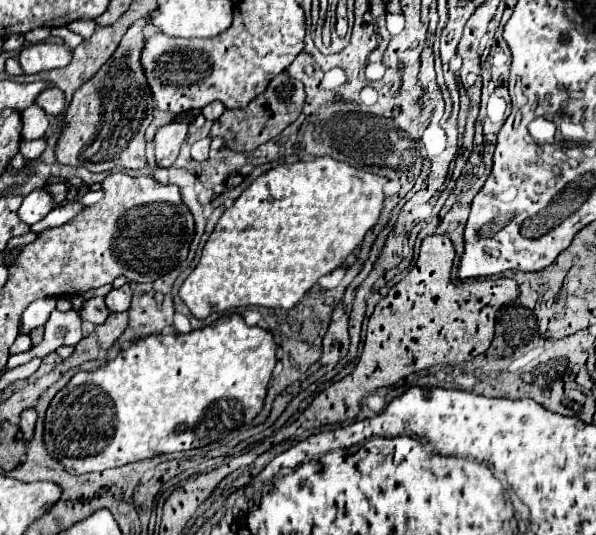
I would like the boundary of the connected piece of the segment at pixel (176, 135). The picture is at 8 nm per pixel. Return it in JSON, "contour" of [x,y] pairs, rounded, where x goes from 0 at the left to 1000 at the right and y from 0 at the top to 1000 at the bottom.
{"contour":[[[282,230],[265,241],[258,256],[262,275],[262,305],[268,312],[289,312],[295,301],[305,267],[315,260],[315,234],[312,230]]]}

